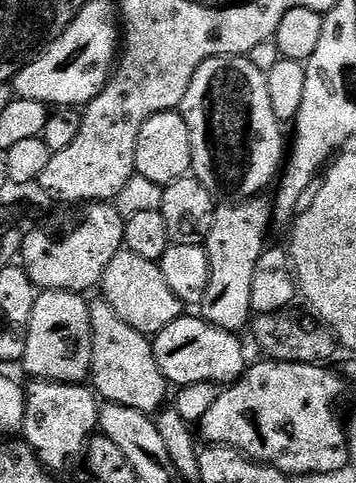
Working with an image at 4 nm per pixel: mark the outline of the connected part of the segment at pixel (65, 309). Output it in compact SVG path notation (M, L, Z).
M42 292L32 306L30 319L25 321L26 345L20 367L35 381L47 380L53 384L82 384L89 377L92 366L92 322L90 304L85 295L77 292Z

